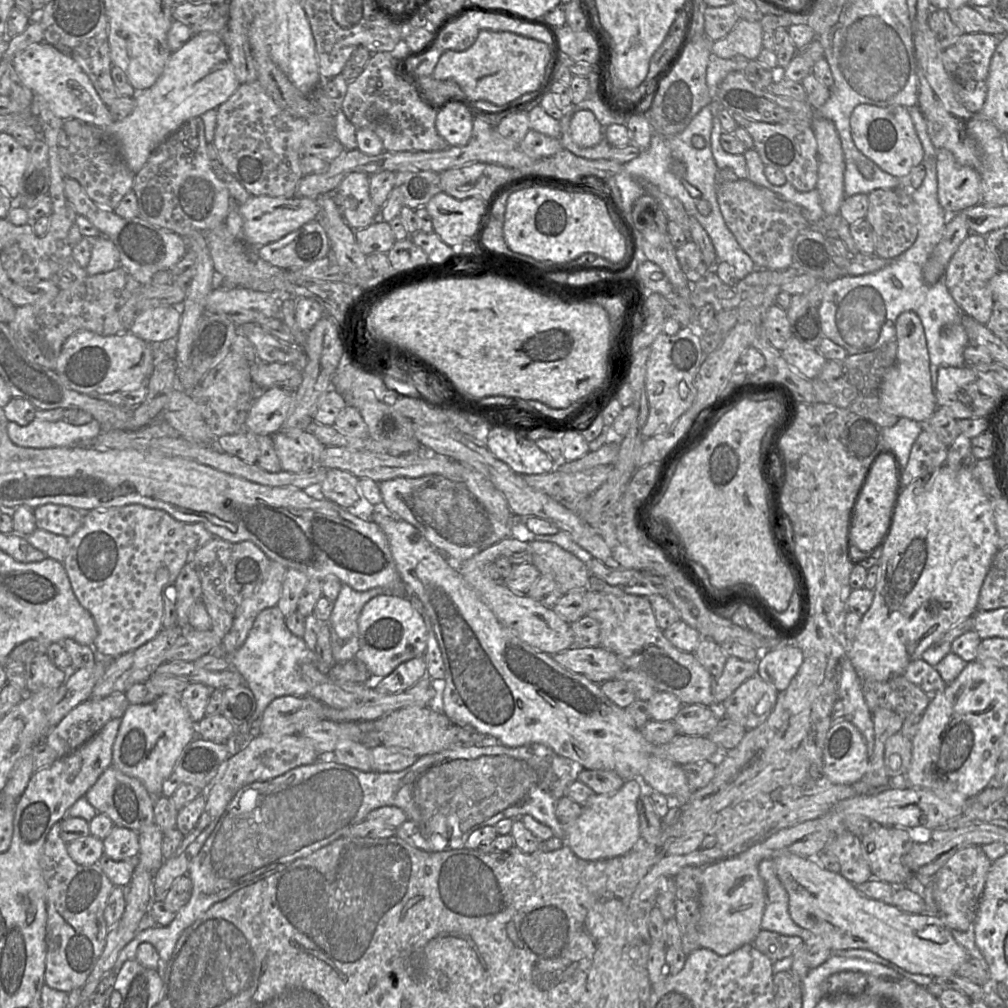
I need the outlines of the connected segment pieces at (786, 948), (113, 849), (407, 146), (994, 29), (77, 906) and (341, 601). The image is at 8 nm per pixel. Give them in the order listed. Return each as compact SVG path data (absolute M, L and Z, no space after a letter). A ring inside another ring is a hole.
M761 930L752 945L773 962L791 957L805 940L798 936L786 936L768 930Z
M114 825L103 840L103 851L115 861L135 861L139 855L139 838L136 831Z
M388 51L371 53L363 71L348 82L341 110L356 128L369 128L374 131L382 140L384 151L439 151L448 148L448 143L435 127L437 110L421 101L414 87L396 73L394 63L397 53Z
M964 5L957 9L946 10L952 21L964 33L985 33L1001 37L1006 34L1004 27L993 19L986 19L971 6Z
M60 822L52 826L46 837L40 854L40 866L46 883L47 906L45 985L69 994L85 985L104 950L109 932L104 910L115 886L97 863L81 865L72 860L67 852L67 843L60 836Z
M342 583L340 592L334 601L333 610L330 616L331 649L335 663L346 662L357 657L359 651L358 618L364 605L373 597L379 595L403 595L407 594L385 588L372 588L367 591L359 592L350 586Z

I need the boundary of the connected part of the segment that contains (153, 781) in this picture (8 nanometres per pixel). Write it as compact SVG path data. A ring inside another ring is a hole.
M163 694L149 704L130 704L123 716L112 748L112 765L139 779L149 794L162 796L162 784L186 745L195 736L194 722L178 697Z

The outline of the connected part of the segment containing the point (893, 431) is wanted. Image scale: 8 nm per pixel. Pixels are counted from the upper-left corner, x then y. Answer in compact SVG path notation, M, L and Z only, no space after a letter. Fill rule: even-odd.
M901 417L894 426L882 428L885 446L898 455L901 465L905 468L912 445L923 429L922 424Z

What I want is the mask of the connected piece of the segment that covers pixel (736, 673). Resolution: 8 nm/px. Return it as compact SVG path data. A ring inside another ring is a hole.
M728 656L722 674L713 679L713 695L715 707L719 708L722 703L746 680L756 675L757 662L743 661L735 656Z

